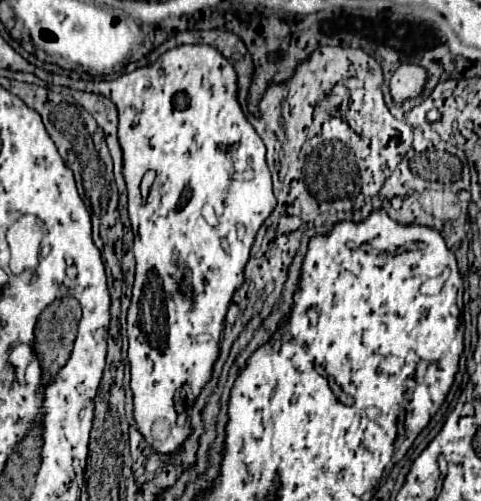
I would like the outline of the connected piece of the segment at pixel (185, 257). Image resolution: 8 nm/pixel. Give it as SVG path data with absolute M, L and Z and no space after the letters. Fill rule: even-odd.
M181 45L181 47L175 47L167 53L163 53L155 65L147 65L147 67L137 67L135 71L131 73L125 73L113 81L99 81L99 83L93 83L89 81L87 87L83 87L85 91L89 89L91 93L101 93L105 97L109 97L115 107L117 107L117 113L119 113L119 145L121 145L121 151L123 151L123 177L125 177L125 183L127 183L127 193L129 193L129 219L131 219L131 227L133 227L133 235L135 235L135 243L133 243L133 255L135 255L135 261L137 261L137 273L135 273L135 285L133 285L133 299L131 299L131 307L127 313L127 337L128 337L128 360L131 361L131 391L133 391L133 401L135 401L135 421L137 421L137 427L139 431L143 433L145 441L161 451L161 453L169 453L169 451L175 451L183 439L191 433L191 427L189 427L189 413L187 413L187 403L185 403L185 395L199 395L201 387L209 381L211 377L211 369L213 369L213 363L219 355L219 339L221 339L221 331L223 331L223 319L225 319L225 313L227 313L227 307L229 307L229 301L235 293L235 289L243 283L243 267L249 259L249 251L251 251L251 245L253 245L253 239L255 239L255 233L257 229L261 227L261 223L269 217L269 213L273 211L275 207L275 195L273 195L273 189L271 189L271 173L267 169L267 163L265 163L265 145L261 141L261 137L255 133L255 129L249 125L249 121L245 119L239 103L237 103L237 77L235 77L235 71L233 71L233 65L217 51L213 49L211 45ZM243 169L251 169L253 171L253 179L251 181L231 181L229 175L235 173L235 171L243 171ZM147 171L155 171L155 181L149 189L149 197L143 201L141 199L141 193L139 193L139 185L141 185L141 179ZM209 203L213 205L217 217L219 217L219 225L217 227L209 227L207 221L203 219L201 215L201 207ZM181 263L188 271L188 277L191 278L191 291L193 291L193 297L187 295L187 291L182 291L181 284L182 272L178 264Z

